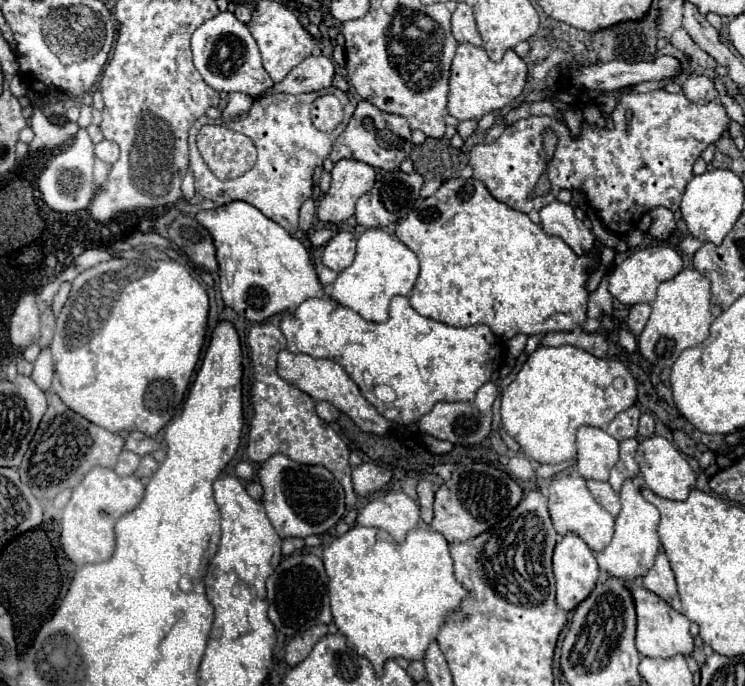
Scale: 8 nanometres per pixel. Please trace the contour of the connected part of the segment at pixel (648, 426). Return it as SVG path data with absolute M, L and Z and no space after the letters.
M650 414L640 416L640 432L638 434L642 434L642 438L648 438L654 434L654 418Z

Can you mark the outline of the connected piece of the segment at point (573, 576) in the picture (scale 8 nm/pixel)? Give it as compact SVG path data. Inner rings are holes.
M576 534L562 536L554 548L556 604L564 612L574 610L594 590L598 564L594 552Z

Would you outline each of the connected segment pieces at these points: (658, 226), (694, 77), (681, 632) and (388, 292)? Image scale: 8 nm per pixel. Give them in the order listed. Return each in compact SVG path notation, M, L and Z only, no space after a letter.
M662 206L660 208L652 208L650 216L652 216L652 224L650 224L650 230L646 232L648 236L664 240L674 232L676 222L674 222L674 214L668 208L662 208Z
M690 74L682 84L682 90L684 96L696 104L708 104L718 98L714 82L708 76L700 76L700 74Z
M628 584L628 590L632 594L634 600L634 608L636 608L636 648L642 656L650 656L650 658L664 658L664 656L674 656L674 654L684 654L688 656L694 648L694 640L690 636L690 620L676 612L672 606L668 606L662 598L658 598L654 592L642 588L642 586L634 586Z
M372 228L372 230L366 230L358 238L356 258L348 268L344 268L338 274L336 282L330 288L330 296L334 300L338 300L340 304L358 312L364 320L384 322L384 320L388 320L390 300L398 294L402 294L402 296L410 294L410 290L416 284L418 270L420 270L418 258L404 242L400 242L396 236L384 232L382 228Z

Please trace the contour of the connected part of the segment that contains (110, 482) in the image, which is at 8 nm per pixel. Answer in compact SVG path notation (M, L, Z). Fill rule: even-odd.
M96 466L92 468L86 478L72 490L70 502L64 506L62 514L62 532L60 542L66 556L74 564L92 564L104 562L114 554L116 536L114 524L116 520L134 510L144 496L144 484L138 476L118 476L114 470Z

